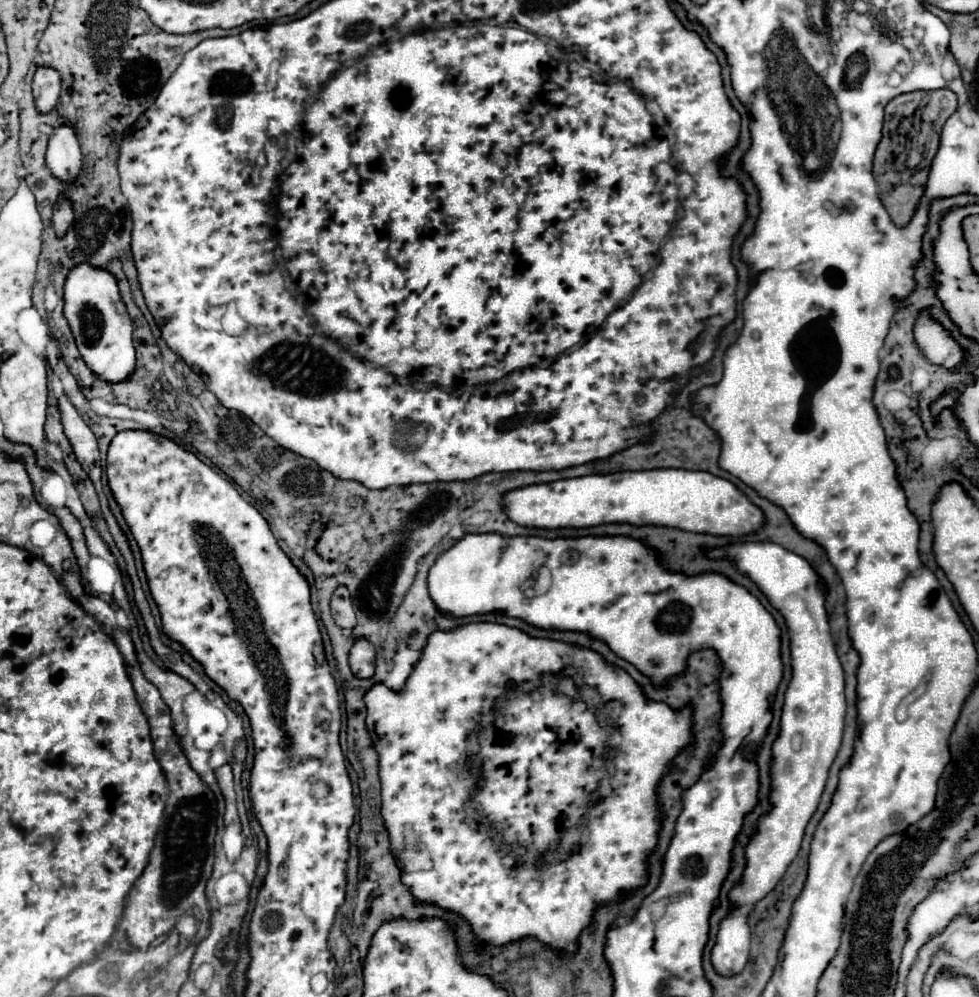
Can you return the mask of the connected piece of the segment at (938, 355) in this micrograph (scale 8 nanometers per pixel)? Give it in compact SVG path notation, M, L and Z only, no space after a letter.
M928 313L920 315L914 329L914 337L930 363L944 365L948 369L960 363L962 349L956 345L950 333L938 321L934 321Z

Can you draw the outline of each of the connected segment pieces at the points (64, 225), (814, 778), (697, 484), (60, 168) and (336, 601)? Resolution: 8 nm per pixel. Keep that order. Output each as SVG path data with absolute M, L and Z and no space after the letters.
M58 201L54 205L54 215L52 215L52 225L58 237L66 235L68 227L72 225L72 219L74 219L74 213L70 209L70 201Z
M770 541L730 543L724 547L704 549L704 555L708 559L732 561L740 573L748 575L758 585L770 605L780 611L790 635L792 663L792 679L784 693L784 707L780 717L780 799L768 799L772 809L770 813L758 817L758 831L744 847L746 869L740 883L736 883L728 893L732 909L718 923L718 937L710 951L714 971L722 977L728 977L740 973L746 965L750 949L748 913L754 909L758 899L766 897L774 889L790 861L796 857L806 823L818 807L828 769L840 749L846 699L844 673L834 649L828 615L824 609L826 591L820 587L818 575L810 563Z
M684 469L626 471L530 485L506 497L508 517L524 527L582 529L602 523L660 525L718 537L740 537L758 529L762 513L730 481Z
M60 125L52 131L46 151L46 165L52 177L72 183L82 173L82 153L72 125Z
M338 587L334 591L334 597L330 601L332 607L332 617L336 621L338 627L342 629L352 629L356 625L356 615L354 615L354 607L350 601L350 593L346 587Z

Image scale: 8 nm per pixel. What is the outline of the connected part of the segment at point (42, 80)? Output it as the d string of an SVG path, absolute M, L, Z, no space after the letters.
M38 67L34 75L34 103L38 113L50 113L56 103L58 103L58 93L60 93L60 77L54 69L50 67Z

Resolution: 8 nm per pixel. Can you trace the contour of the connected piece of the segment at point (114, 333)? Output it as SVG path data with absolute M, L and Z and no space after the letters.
M78 265L64 285L64 317L70 323L78 351L88 369L106 383L122 383L136 371L136 351L132 343L132 321L120 299L114 275L92 265Z

